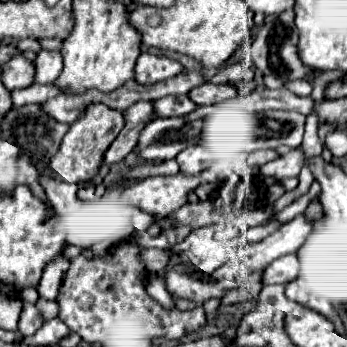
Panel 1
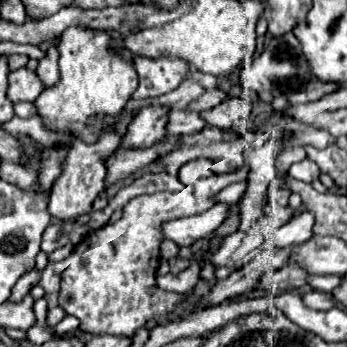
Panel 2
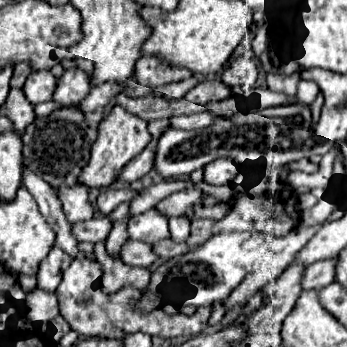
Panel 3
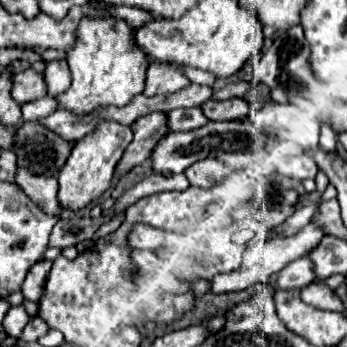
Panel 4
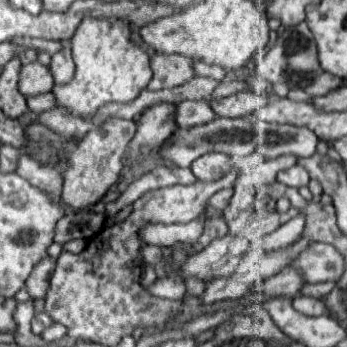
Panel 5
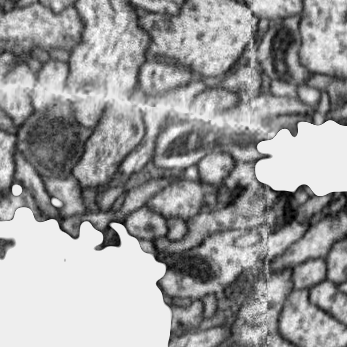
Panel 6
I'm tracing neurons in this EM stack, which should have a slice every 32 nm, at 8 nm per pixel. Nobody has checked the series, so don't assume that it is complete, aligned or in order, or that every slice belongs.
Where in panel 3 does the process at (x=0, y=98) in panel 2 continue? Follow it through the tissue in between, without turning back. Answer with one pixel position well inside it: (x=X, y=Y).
(x=17, y=111)

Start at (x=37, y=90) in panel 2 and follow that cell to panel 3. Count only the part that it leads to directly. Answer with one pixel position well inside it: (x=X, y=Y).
(x=39, y=88)

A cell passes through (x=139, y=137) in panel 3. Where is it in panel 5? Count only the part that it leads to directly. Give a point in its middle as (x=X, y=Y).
(x=94, y=168)

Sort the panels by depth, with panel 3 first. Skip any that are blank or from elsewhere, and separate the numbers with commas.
3, 6, 1, 4, 5, 2

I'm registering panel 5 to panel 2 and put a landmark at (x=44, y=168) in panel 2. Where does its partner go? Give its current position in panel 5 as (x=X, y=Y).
(x=57, y=161)

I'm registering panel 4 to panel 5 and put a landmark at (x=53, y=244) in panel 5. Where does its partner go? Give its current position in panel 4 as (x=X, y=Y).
(x=48, y=250)

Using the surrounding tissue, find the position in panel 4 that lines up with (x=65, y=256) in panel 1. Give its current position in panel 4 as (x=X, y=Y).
(x=47, y=255)

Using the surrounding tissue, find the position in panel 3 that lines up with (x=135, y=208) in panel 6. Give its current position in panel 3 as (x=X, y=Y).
(x=140, y=213)

